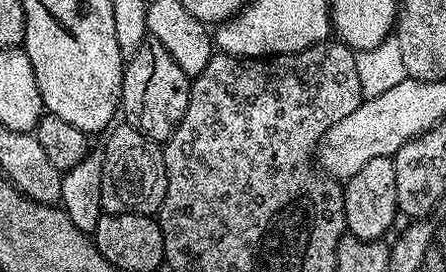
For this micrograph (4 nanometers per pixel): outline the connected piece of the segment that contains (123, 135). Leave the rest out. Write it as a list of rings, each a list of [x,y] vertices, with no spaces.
[[[115,126],[105,136],[106,151],[101,152],[104,165],[102,210],[108,215],[157,216],[166,192],[163,148],[155,140],[144,137],[144,133],[140,133],[135,127],[121,126]]]

